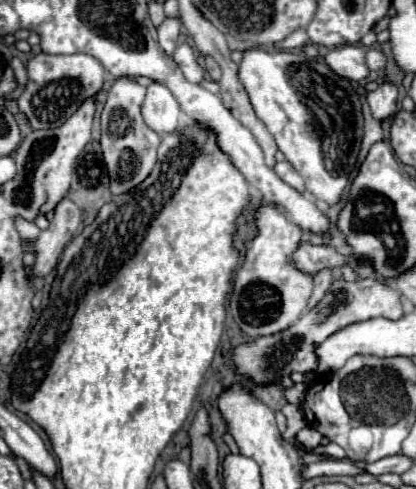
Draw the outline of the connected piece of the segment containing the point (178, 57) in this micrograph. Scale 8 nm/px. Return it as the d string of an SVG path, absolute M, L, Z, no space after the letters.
M187 42L179 44L179 46L177 46L177 50L173 52L173 58L175 58L175 62L179 64L179 68L181 68L183 76L185 76L189 82L199 84L199 82L203 82L203 80L205 80L205 68L197 62L193 46L189 46Z

